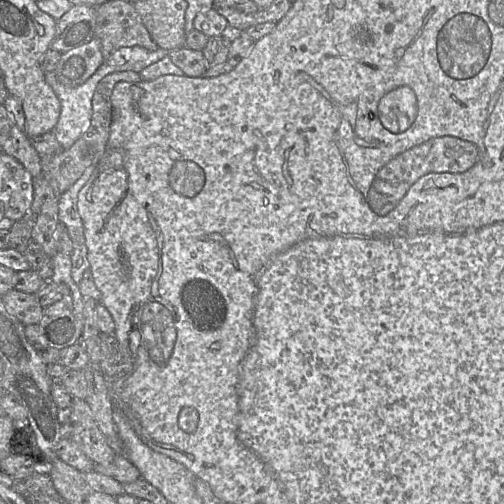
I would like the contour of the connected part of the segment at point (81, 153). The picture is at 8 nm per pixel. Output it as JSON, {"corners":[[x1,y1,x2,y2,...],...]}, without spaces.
{"corners":[[134,71,115,72,105,76,97,85,92,98,92,118,87,131,67,150,53,156,50,184,61,195,69,189,88,169,95,167,106,151,112,121,112,92,119,82,136,83,141,81,140,73]]}

